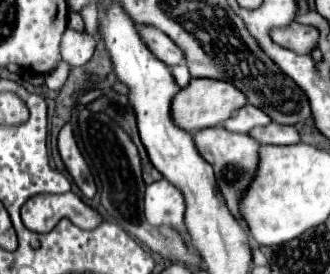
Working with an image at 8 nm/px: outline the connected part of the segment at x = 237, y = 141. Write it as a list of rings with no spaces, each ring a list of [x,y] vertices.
[[[213,126],[213,128],[203,128],[199,132],[193,134],[197,152],[201,154],[201,158],[205,158],[205,162],[209,162],[215,170],[215,178],[217,184],[221,188],[221,194],[229,206],[229,210],[233,212],[235,218],[239,218],[239,200],[243,196],[243,192],[247,190],[249,182],[253,180],[253,174],[257,170],[257,150],[259,144],[249,138],[247,134],[235,134],[225,130],[223,126]]]

